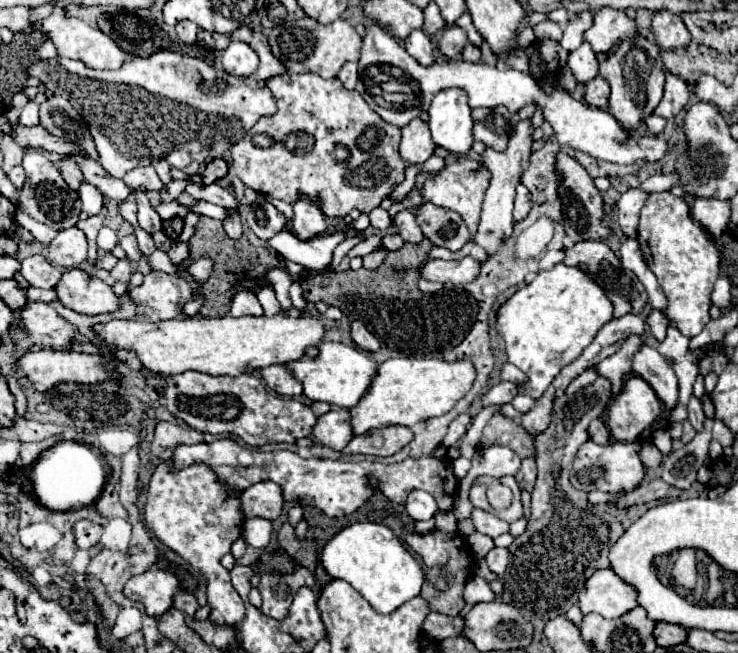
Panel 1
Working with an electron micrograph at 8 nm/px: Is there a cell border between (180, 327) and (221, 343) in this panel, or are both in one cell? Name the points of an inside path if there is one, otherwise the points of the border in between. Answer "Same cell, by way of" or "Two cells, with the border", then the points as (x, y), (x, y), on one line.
Same cell, by way of (200, 345)

